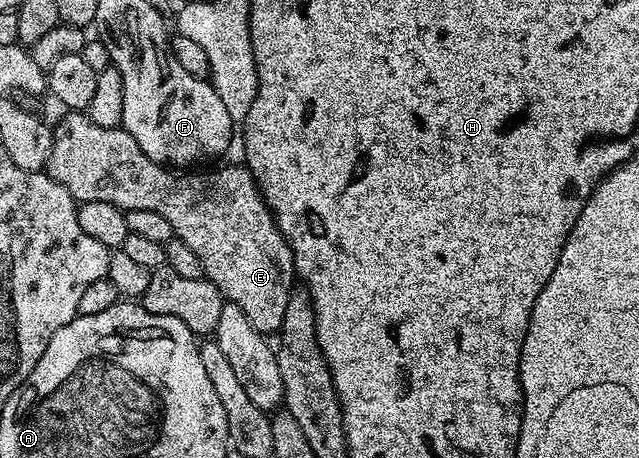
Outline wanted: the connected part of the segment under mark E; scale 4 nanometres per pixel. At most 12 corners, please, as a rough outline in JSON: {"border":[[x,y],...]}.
{"border":[[85,112],[49,177],[159,212],[251,328],[276,335],[293,253],[248,166],[182,172]]}

